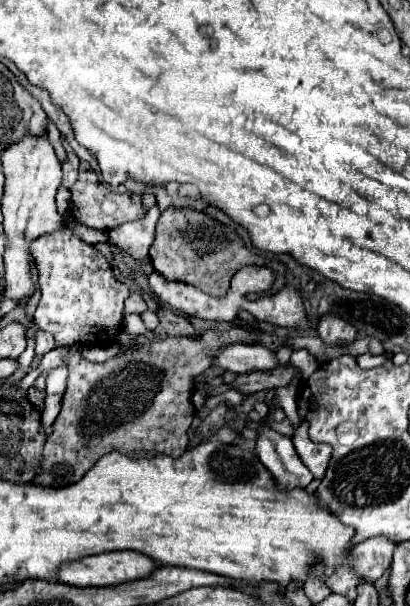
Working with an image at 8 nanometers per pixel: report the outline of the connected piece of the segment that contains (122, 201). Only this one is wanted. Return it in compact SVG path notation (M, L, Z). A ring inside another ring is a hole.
M88 166L88 170L80 168L80 176L74 182L74 186L70 188L72 194L72 218L84 226L96 228L96 230L112 230L124 222L134 222L134 220L142 220L146 216L146 208L142 204L142 194L138 192L112 192L108 188L104 188L104 184L98 182L96 172Z

